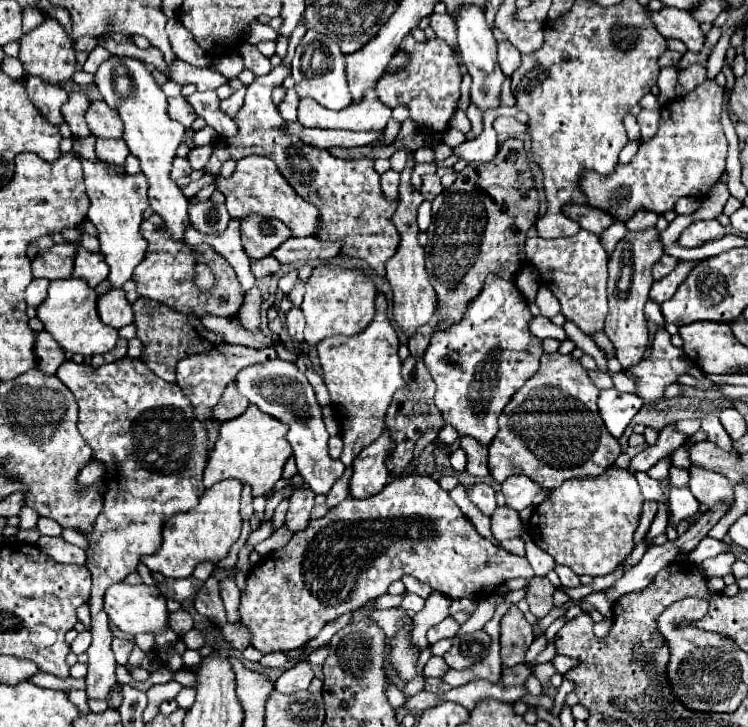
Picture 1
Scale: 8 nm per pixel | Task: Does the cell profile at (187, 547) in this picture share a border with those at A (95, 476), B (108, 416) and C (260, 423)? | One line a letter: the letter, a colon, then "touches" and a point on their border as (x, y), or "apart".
A: apart
B: touches (167, 519)
C: touches (224, 480)

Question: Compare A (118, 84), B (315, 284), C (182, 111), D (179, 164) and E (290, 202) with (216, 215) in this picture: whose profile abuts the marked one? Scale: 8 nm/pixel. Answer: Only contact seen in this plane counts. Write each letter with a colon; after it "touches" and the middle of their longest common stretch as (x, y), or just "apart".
A: touches (188, 213)
B: apart
C: apart
D: apart
E: touches (227, 210)

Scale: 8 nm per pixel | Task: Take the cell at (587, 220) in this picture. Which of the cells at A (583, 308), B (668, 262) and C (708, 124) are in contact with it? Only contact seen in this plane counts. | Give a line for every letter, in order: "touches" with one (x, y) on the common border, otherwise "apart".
A: touches (590, 232)
B: apart
C: touches (601, 210)

